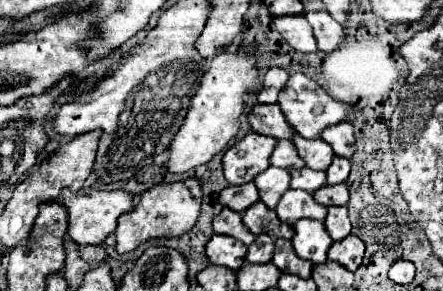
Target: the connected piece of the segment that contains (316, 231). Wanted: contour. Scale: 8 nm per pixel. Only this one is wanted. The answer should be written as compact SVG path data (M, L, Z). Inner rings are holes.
M299 219L295 225L295 237L291 239L295 253L301 259L311 263L327 261L327 249L331 247L333 239L329 237L325 225L315 219Z

